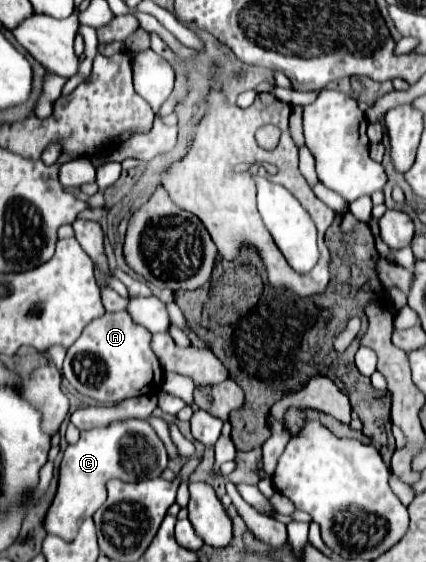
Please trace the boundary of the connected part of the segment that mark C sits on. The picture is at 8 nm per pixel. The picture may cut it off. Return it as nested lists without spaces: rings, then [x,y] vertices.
[[[143,419],[113,421],[111,425],[105,427],[81,431],[79,441],[65,449],[59,465],[57,493],[43,521],[47,535],[57,535],[65,541],[73,541],[81,521],[93,517],[95,511],[103,505],[105,483],[109,479],[137,483],[141,479],[161,477],[165,467],[167,467],[165,445],[157,437],[153,427]]]

